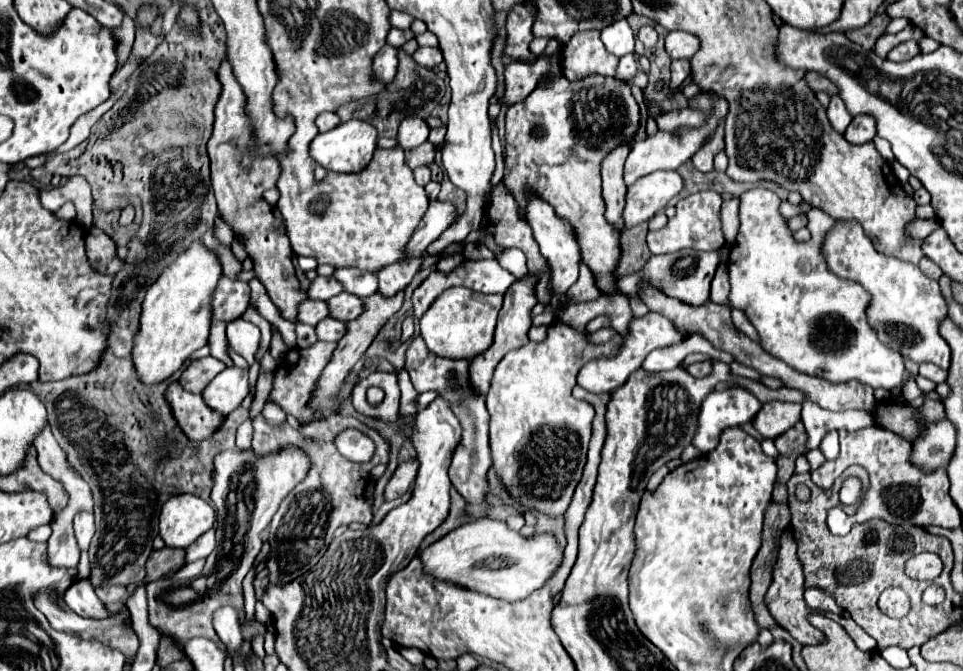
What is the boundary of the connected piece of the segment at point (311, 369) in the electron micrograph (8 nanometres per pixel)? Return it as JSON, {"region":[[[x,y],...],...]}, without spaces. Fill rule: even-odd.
{"region":[[[318,341],[316,345],[308,347],[308,349],[294,349],[288,353],[286,363],[276,371],[276,379],[274,379],[274,389],[270,393],[270,399],[276,401],[286,413],[294,415],[298,421],[310,421],[312,419],[312,409],[308,407],[308,401],[312,397],[312,391],[316,387],[316,381],[322,373],[322,369],[328,365],[332,353],[336,349],[336,343],[322,343]],[[290,357],[298,357],[296,365],[290,367]]]}

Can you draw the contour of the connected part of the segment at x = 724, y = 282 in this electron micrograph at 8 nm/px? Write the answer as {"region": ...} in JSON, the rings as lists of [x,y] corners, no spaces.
{"region":[[[720,265],[714,281],[712,281],[712,291],[710,291],[710,301],[720,303],[720,305],[728,305],[728,293],[730,293],[730,283],[728,283],[728,273],[726,267]]]}

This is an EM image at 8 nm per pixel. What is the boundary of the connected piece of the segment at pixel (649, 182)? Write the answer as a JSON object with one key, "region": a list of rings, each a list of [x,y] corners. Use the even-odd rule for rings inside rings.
{"region":[[[654,171],[638,179],[626,191],[626,207],[622,213],[624,229],[632,229],[662,211],[672,197],[682,191],[682,177],[676,171]]]}

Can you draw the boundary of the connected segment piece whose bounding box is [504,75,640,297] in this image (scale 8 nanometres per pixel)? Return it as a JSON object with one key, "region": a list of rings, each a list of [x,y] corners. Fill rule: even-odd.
{"region":[[[590,75],[584,81],[568,83],[558,77],[546,87],[536,87],[524,101],[514,103],[506,113],[506,173],[504,183],[512,191],[520,217],[526,219],[528,193],[550,203],[560,219],[566,219],[580,245],[584,263],[594,273],[602,295],[616,295],[620,231],[608,225],[600,191],[600,163],[614,147],[630,143],[640,125],[640,107],[630,87],[614,77]],[[546,127],[546,137],[532,137],[530,129]]]}

